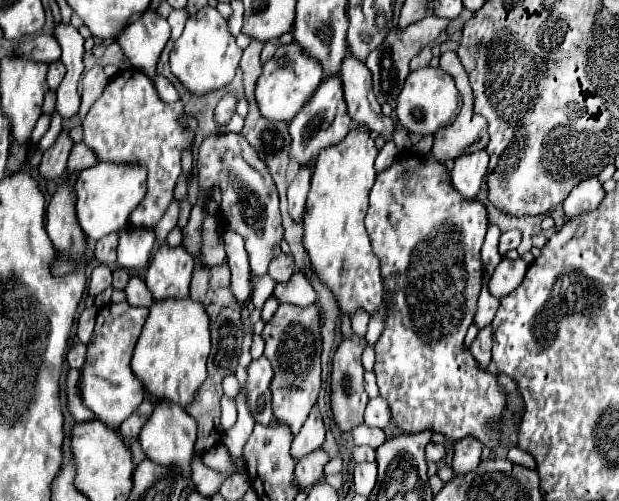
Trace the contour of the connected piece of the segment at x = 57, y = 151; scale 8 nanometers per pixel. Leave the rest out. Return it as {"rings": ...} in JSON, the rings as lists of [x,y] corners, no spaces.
{"rings":[[[61,133],[59,139],[55,141],[55,145],[49,151],[43,153],[43,159],[41,159],[41,165],[39,165],[39,175],[43,179],[59,179],[59,177],[63,177],[71,147],[73,147],[73,141],[69,139],[69,135]]]}

